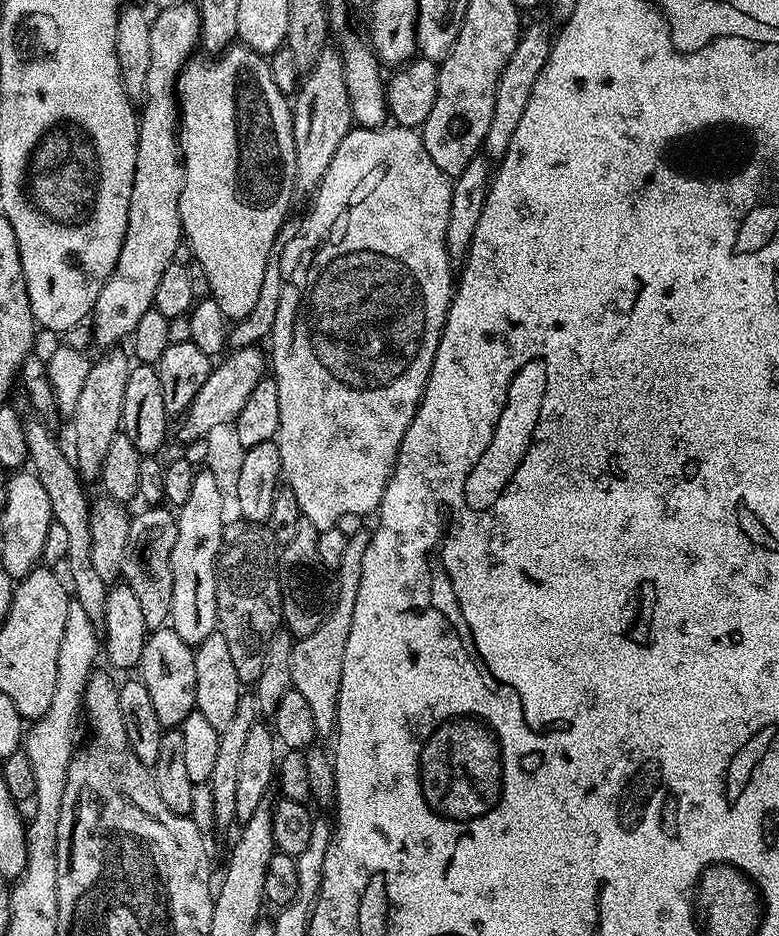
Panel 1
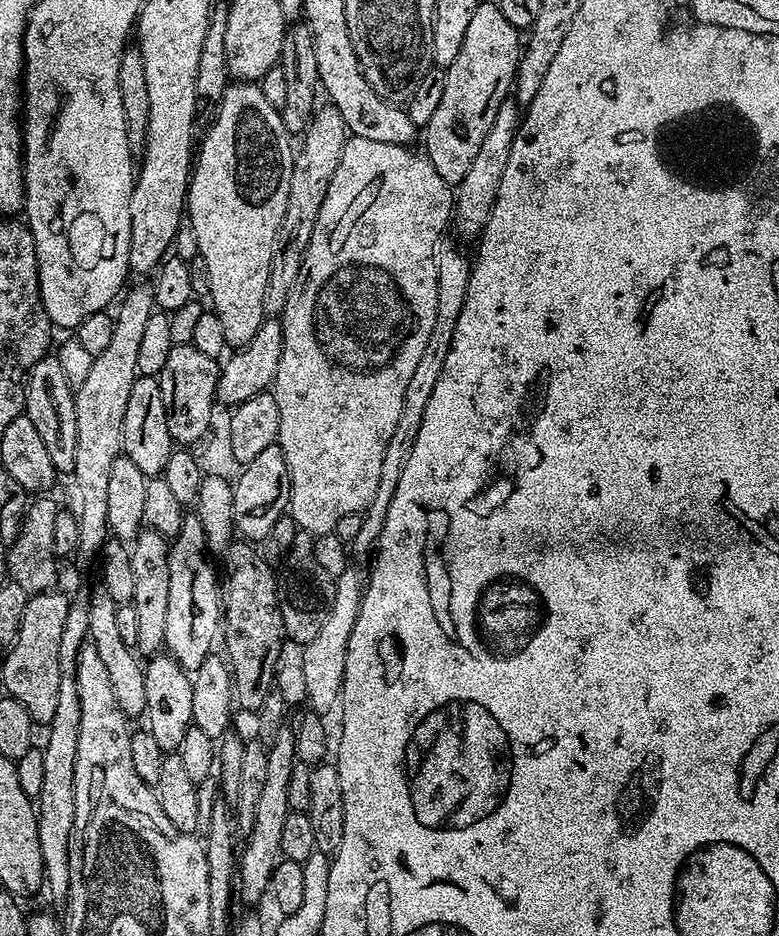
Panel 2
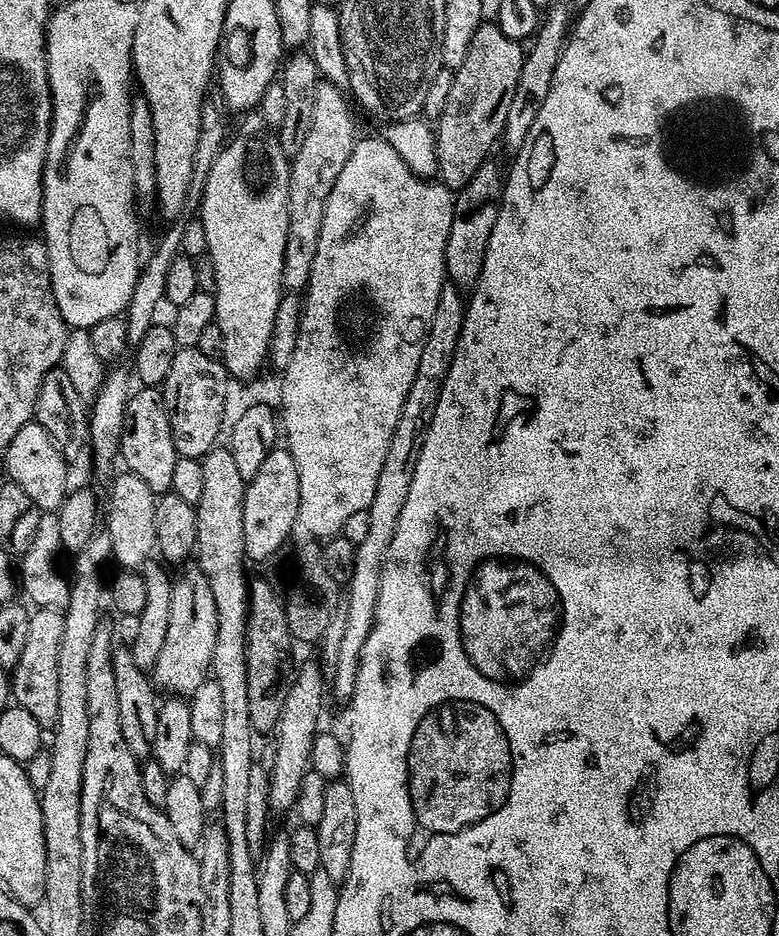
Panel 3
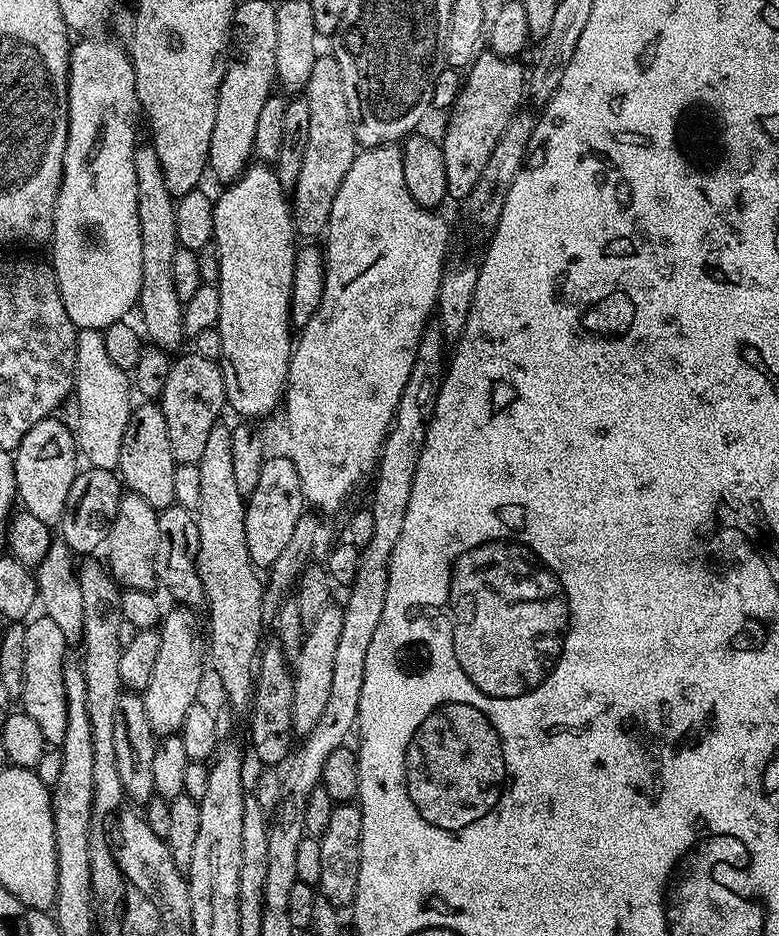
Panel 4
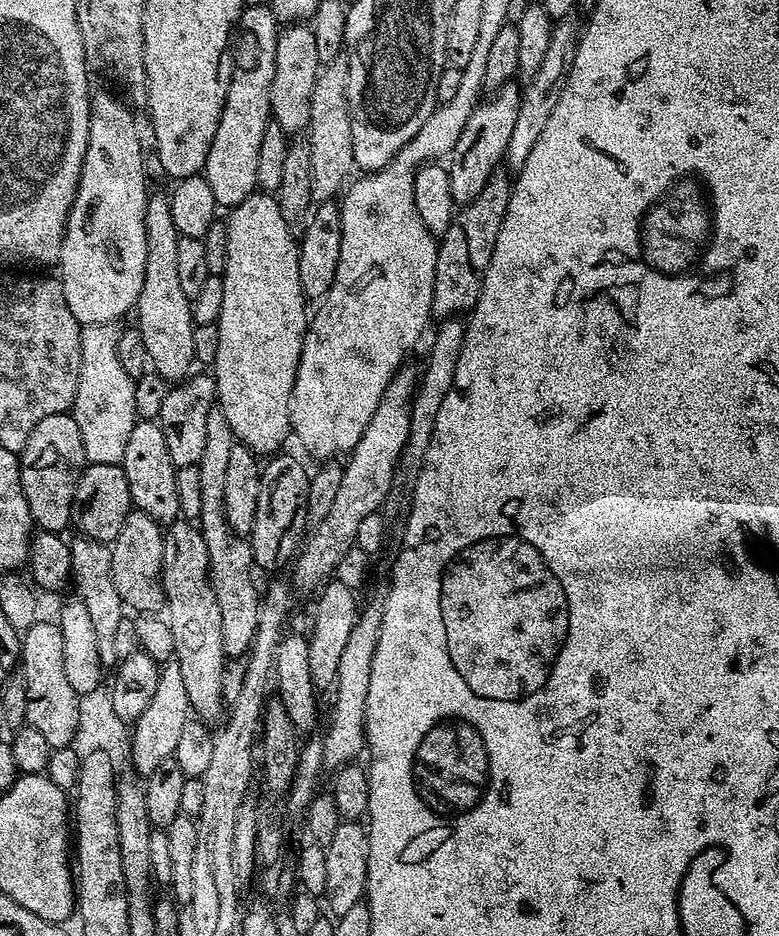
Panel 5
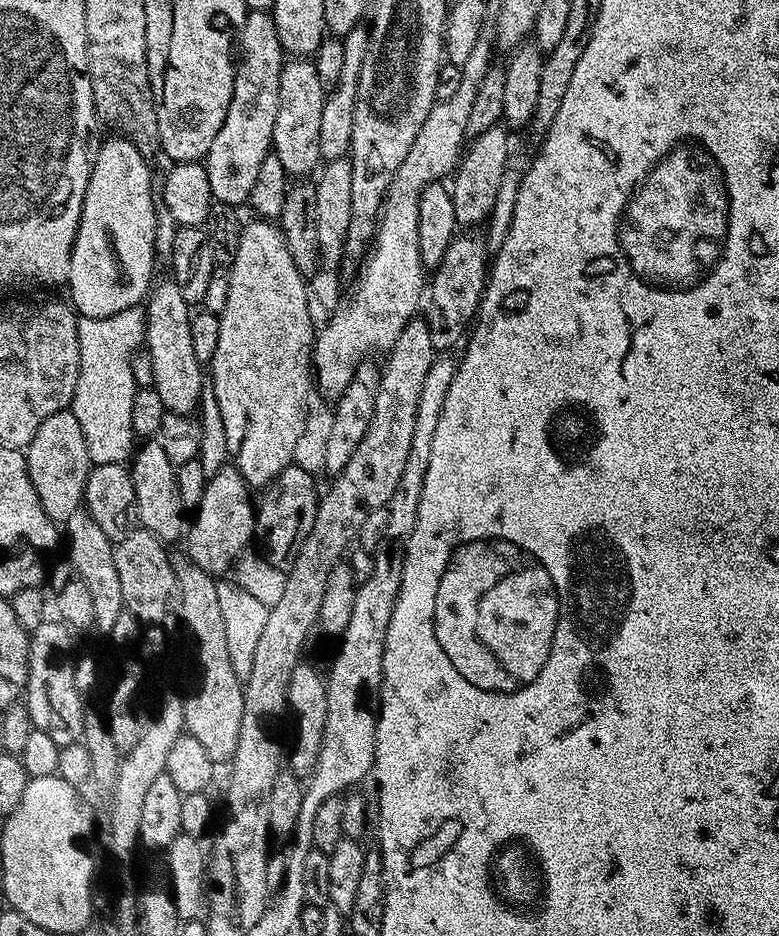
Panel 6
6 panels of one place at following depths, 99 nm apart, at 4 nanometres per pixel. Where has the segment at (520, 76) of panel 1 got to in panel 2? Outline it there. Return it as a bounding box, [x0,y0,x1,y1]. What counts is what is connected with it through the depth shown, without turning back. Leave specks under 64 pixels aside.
[454,98,522,237]

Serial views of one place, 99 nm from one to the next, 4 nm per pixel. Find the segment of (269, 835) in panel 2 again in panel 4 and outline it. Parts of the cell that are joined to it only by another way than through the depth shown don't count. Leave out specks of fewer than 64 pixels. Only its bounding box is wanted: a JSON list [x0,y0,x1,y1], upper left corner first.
[292,602,343,738]

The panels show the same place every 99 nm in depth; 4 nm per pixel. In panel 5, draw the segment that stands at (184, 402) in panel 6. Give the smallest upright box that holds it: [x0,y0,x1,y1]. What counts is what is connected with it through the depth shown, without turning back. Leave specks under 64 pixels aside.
[134,191,197,382]

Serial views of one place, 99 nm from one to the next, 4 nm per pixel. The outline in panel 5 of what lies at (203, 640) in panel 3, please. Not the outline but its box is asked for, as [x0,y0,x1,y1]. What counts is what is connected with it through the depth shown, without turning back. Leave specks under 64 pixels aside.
[130,662,193,778]

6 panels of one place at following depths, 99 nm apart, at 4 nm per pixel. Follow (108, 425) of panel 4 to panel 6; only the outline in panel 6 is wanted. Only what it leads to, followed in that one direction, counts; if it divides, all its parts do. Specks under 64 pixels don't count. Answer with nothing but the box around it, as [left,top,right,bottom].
[70,306,146,465]

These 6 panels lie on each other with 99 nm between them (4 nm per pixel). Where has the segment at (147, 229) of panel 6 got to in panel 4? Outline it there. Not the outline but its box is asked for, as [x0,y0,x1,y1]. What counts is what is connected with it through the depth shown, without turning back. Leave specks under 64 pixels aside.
[50,38,142,330]

